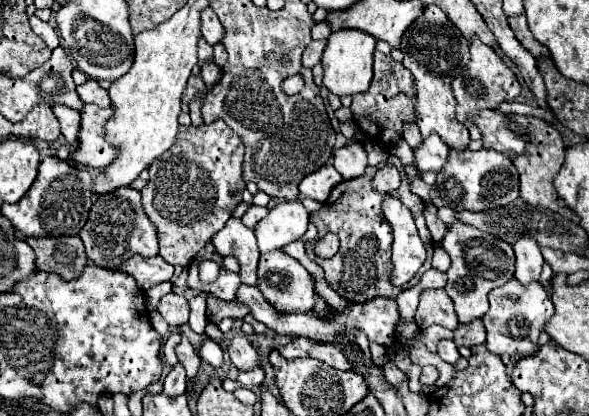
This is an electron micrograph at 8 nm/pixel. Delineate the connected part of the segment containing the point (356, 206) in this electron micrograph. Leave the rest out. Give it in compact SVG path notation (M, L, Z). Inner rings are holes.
M368 166L367 172L355 180L343 180L337 184L323 202L321 210L311 214L311 222L319 228L319 236L325 236L327 232L333 232L339 236L339 252L329 258L321 260L317 258L315 262L325 270L325 280L327 284L341 296L347 298L349 302L365 302L375 296L385 296L385 298L397 298L397 294L403 288L395 288L389 284L389 272L391 272L391 226L385 220L381 212L381 198L385 194L377 192L371 188L371 180L379 166Z

